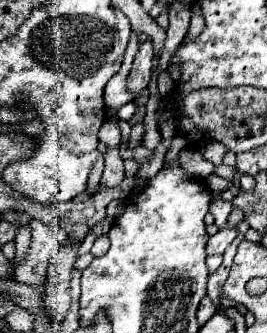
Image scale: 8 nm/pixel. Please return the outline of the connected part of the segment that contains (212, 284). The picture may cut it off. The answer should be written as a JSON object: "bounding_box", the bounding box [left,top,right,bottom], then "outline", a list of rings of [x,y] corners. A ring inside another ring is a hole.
{"bounding_box":[208,234,244,306],"outline":[[[238,234],[236,238],[234,238],[234,242],[232,242],[232,246],[228,246],[228,250],[224,252],[224,262],[222,262],[222,266],[210,276],[210,280],[208,280],[208,298],[212,298],[212,302],[216,302],[216,306],[218,306],[218,296],[220,296],[220,288],[222,288],[222,284],[226,282],[226,278],[228,278],[228,272],[230,272],[230,266],[232,266],[232,260],[234,260],[234,254],[236,254],[236,250],[238,250],[238,244],[244,240],[244,236],[242,234]]]}

